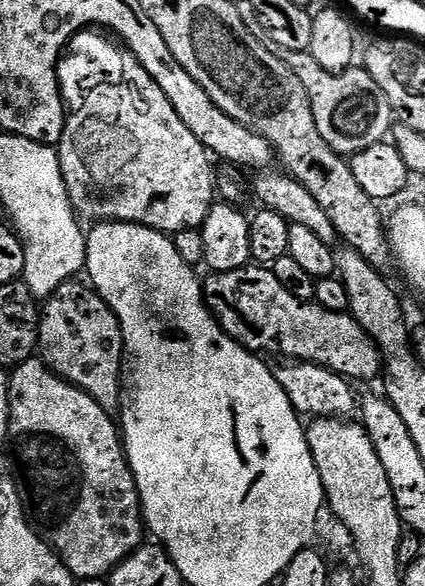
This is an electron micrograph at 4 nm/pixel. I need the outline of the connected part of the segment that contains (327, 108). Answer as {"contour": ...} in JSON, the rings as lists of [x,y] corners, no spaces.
{"contour":[[[277,50],[280,63],[304,83],[304,91],[308,91],[308,99],[312,103],[312,115],[316,119],[316,131],[324,135],[324,143],[332,147],[332,151],[349,159],[355,153],[364,151],[364,147],[372,147],[376,143],[386,141],[392,129],[392,110],[388,99],[376,87],[376,79],[368,75],[364,67],[351,67],[342,73],[329,73],[312,59],[309,51]]]}

